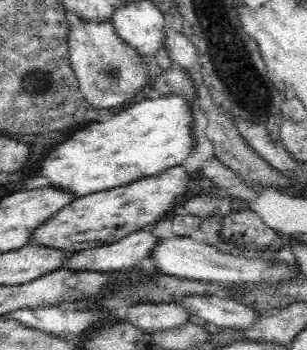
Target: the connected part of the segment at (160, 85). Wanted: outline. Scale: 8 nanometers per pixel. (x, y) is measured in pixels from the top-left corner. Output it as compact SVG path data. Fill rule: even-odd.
M173 66L165 70L159 77L154 78L153 86L156 90L156 96L168 96L171 94L183 96L185 102L191 108L191 113L194 113L192 108L192 101L195 98L193 80L189 78L183 68Z

